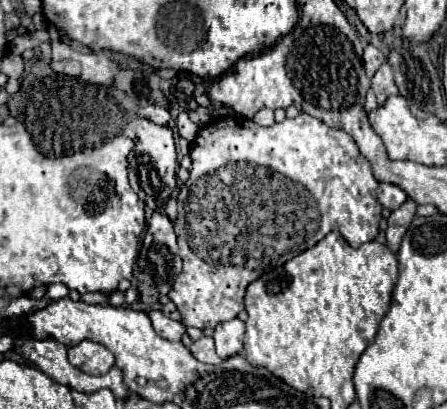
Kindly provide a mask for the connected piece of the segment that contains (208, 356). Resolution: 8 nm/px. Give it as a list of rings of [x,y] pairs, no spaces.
[[[203,335],[199,341],[193,341],[191,353],[195,355],[195,359],[199,359],[203,363],[211,363],[211,365],[219,365],[221,363],[221,357],[215,353],[213,337],[205,337]]]

